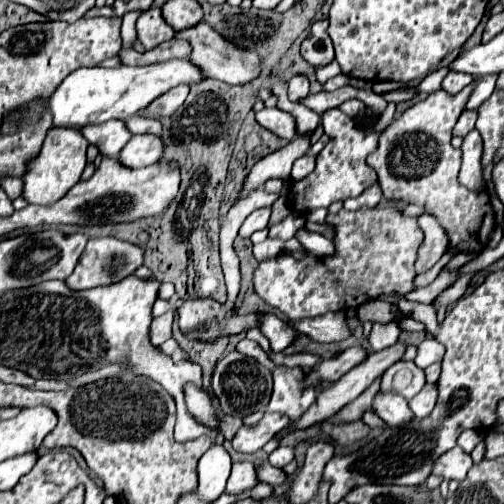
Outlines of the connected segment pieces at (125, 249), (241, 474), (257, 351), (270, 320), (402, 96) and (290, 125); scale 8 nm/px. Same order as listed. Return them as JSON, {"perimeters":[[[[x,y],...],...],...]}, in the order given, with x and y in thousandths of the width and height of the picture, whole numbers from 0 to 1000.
{"perimeters":[[[[185,470],[177,474],[157,522],[149,526],[145,542],[129,554],[129,562],[141,569],[141,573],[185,573],[192,565],[220,565],[220,562],[236,562],[240,554],[264,546],[272,538],[272,530],[284,526],[284,494],[264,486],[264,482],[252,482],[252,478],[240,478],[232,470]]],[[[482,915],[482,919],[462,919],[462,931],[458,931],[458,946],[450,954],[450,978],[458,982],[470,982],[486,970],[498,970],[506,958],[506,927],[502,919],[494,915]]],[[[482,673],[482,677],[474,677],[470,681],[470,696],[474,700],[482,700],[482,704],[490,704],[490,708],[502,708],[502,712],[510,712],[514,720],[522,720],[522,724],[530,724],[530,728],[538,728],[534,720],[534,712],[530,712],[530,704],[526,704],[526,696],[506,681],[506,677],[494,677],[494,673]]],[[[530,621],[522,625],[522,649],[518,657],[526,661],[526,669],[534,673],[538,681],[538,692],[546,700],[554,696],[565,696],[573,685],[581,685],[581,677],[593,669],[589,657],[581,657],[565,637],[558,637],[550,625],[542,621]]],[[[788,179],[778,183],[768,183],[758,188],[758,192],[770,202],[782,202],[786,206],[794,202],[804,202],[825,190],[827,183],[819,179]]],[[[550,212],[518,216],[514,224],[506,224],[506,236],[518,252],[526,252],[530,260],[546,264],[558,276],[585,272],[585,240],[577,236],[577,228],[562,228],[562,220],[554,220]]]]}

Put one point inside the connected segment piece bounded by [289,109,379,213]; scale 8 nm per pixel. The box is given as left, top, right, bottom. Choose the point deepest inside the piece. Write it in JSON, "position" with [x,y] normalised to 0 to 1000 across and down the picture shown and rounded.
{"position":[677,341]}

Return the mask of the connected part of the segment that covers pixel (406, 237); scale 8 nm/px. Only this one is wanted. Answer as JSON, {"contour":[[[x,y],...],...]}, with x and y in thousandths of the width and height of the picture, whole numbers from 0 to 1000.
{"contour":[[[744,411],[744,415],[708,415],[688,419],[677,415],[669,427],[649,427],[645,442],[661,450],[661,482],[665,502],[653,510],[605,506],[601,514],[585,514],[577,506],[550,506],[514,522],[502,542],[502,565],[518,593],[526,593],[538,609],[554,613],[573,633],[609,633],[629,629],[649,617],[675,617],[710,609],[710,589],[718,583],[718,603],[744,595],[754,585],[808,585],[823,573],[823,514],[827,494],[839,482],[839,458],[823,431],[808,431],[780,411]]]}

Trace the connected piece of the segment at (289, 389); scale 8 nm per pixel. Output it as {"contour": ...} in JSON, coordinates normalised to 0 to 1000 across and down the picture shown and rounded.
{"contour":[[[554,724],[542,736],[542,752],[546,752],[546,772],[530,815],[569,823],[577,835],[585,835],[625,796],[629,780],[621,772],[597,772],[601,760],[597,728],[573,732]]]}

